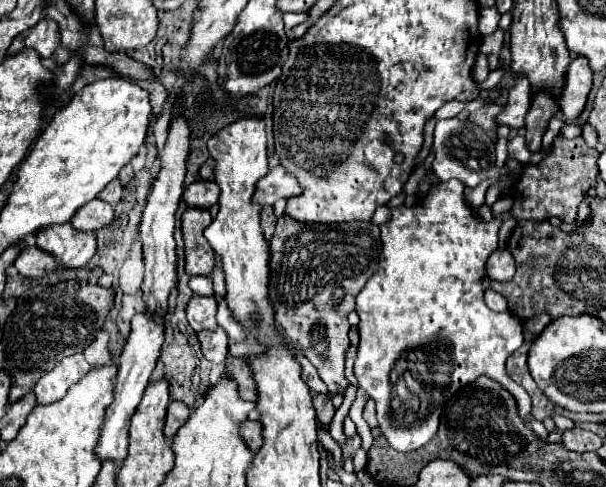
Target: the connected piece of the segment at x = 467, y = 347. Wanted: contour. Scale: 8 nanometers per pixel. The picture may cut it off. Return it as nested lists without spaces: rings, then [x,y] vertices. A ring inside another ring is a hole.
[[[456,179],[452,181],[446,181],[446,183],[440,183],[436,185],[424,201],[420,201],[418,205],[414,207],[394,207],[392,209],[392,219],[390,223],[382,225],[380,231],[382,231],[382,259],[380,259],[380,265],[378,265],[378,271],[374,273],[374,277],[370,277],[370,281],[364,285],[364,289],[356,295],[356,313],[360,317],[360,323],[358,323],[358,331],[360,331],[360,345],[358,345],[358,357],[354,361],[354,375],[356,375],[356,381],[358,385],[376,401],[376,417],[378,417],[378,429],[380,433],[386,437],[388,445],[392,449],[396,449],[398,453],[410,453],[410,451],[416,451],[420,447],[424,447],[438,431],[438,425],[440,425],[440,415],[446,407],[446,403],[456,395],[456,391],[460,391],[462,387],[466,387],[468,383],[472,383],[474,379],[478,379],[480,375],[486,375],[498,383],[502,383],[516,399],[518,403],[518,409],[520,409],[520,415],[522,419],[526,419],[530,415],[530,395],[518,385],[514,383],[508,373],[506,373],[506,357],[512,355],[522,343],[524,343],[524,335],[522,335],[522,321],[518,317],[514,317],[512,313],[504,311],[504,313],[496,313],[492,309],[486,307],[484,303],[484,277],[486,277],[486,261],[488,257],[498,249],[498,227],[500,227],[500,221],[490,221],[490,223],[482,223],[474,217],[472,209],[466,205],[464,201],[464,187],[462,183],[458,183]]]

